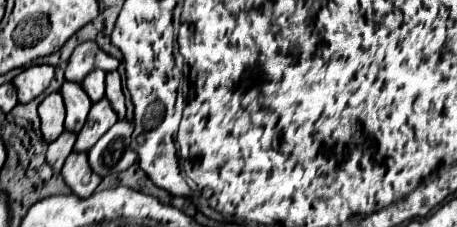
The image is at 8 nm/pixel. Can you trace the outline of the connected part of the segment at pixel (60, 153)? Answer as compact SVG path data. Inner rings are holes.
M64 131L56 141L52 141L48 145L48 153L46 153L46 161L52 165L52 169L62 171L62 165L66 161L66 157L72 153L76 143L76 133Z

